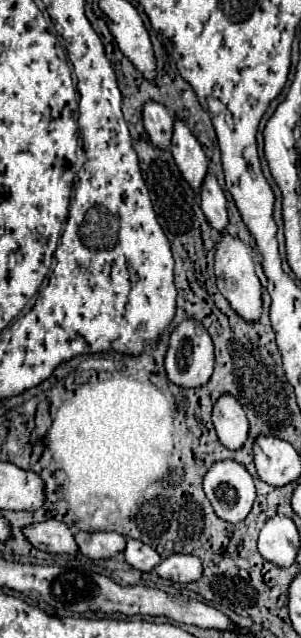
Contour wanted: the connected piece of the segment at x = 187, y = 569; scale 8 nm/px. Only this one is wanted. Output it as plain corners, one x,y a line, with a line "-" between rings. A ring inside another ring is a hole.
171,555
163,559
155,573
163,579
171,579
177,583
191,583
203,575
203,563
195,555

